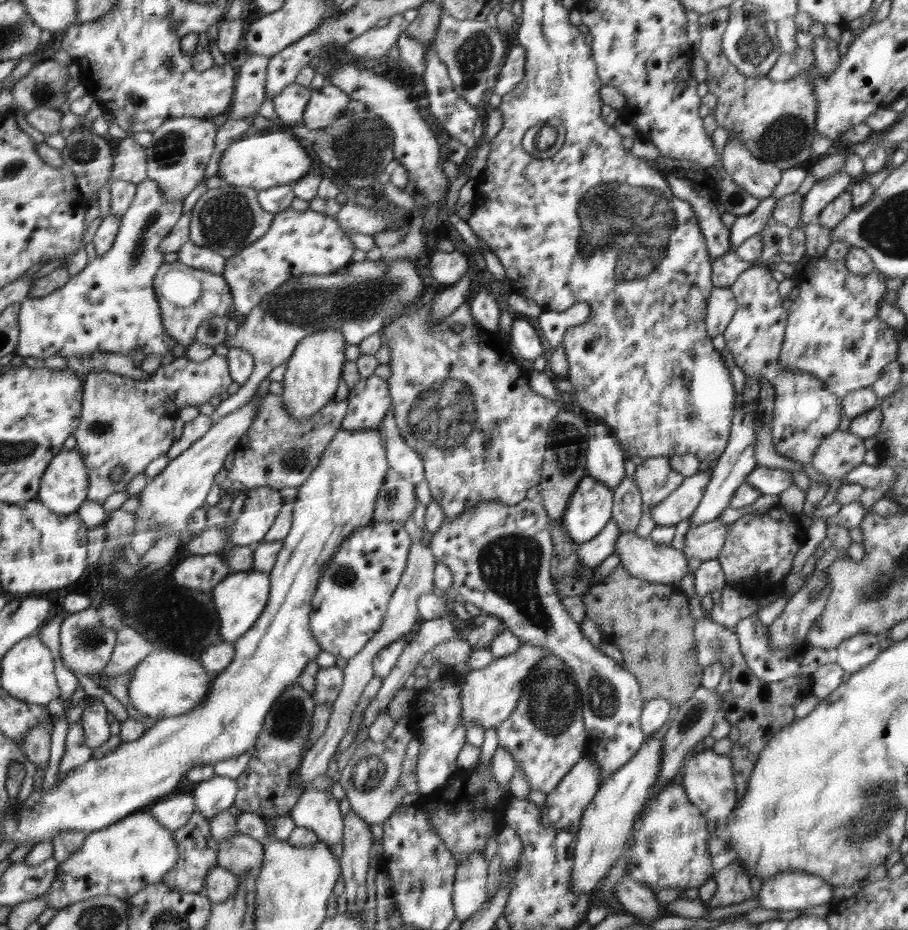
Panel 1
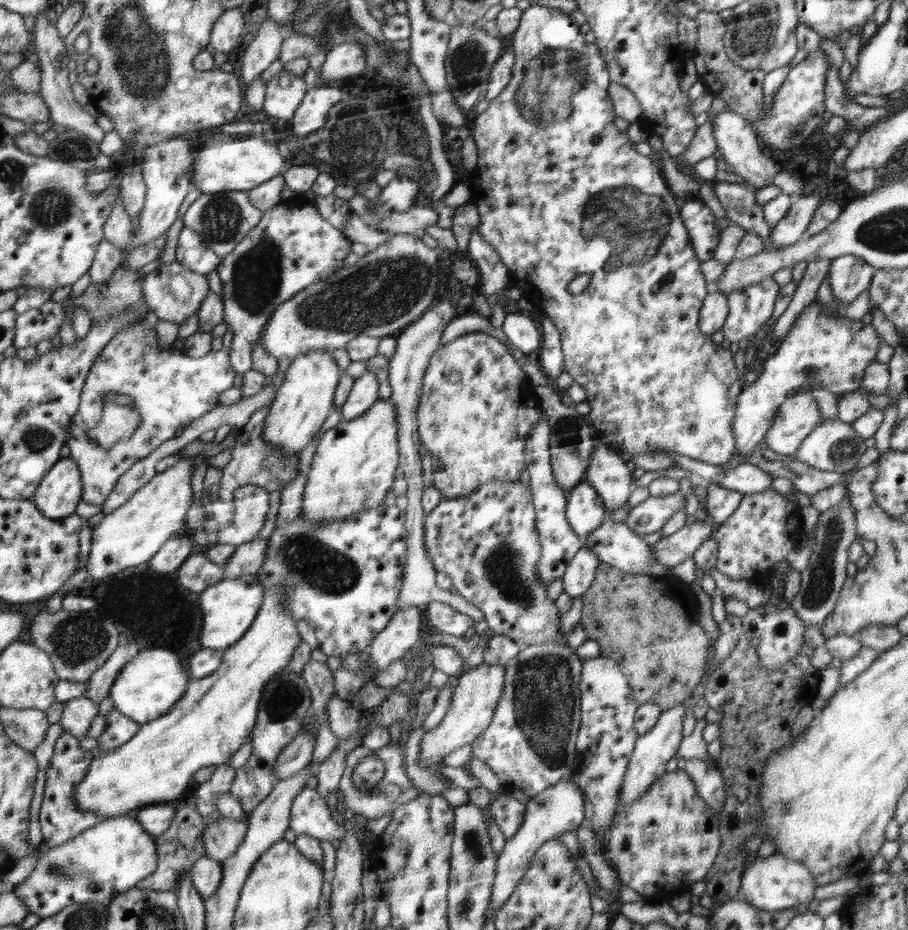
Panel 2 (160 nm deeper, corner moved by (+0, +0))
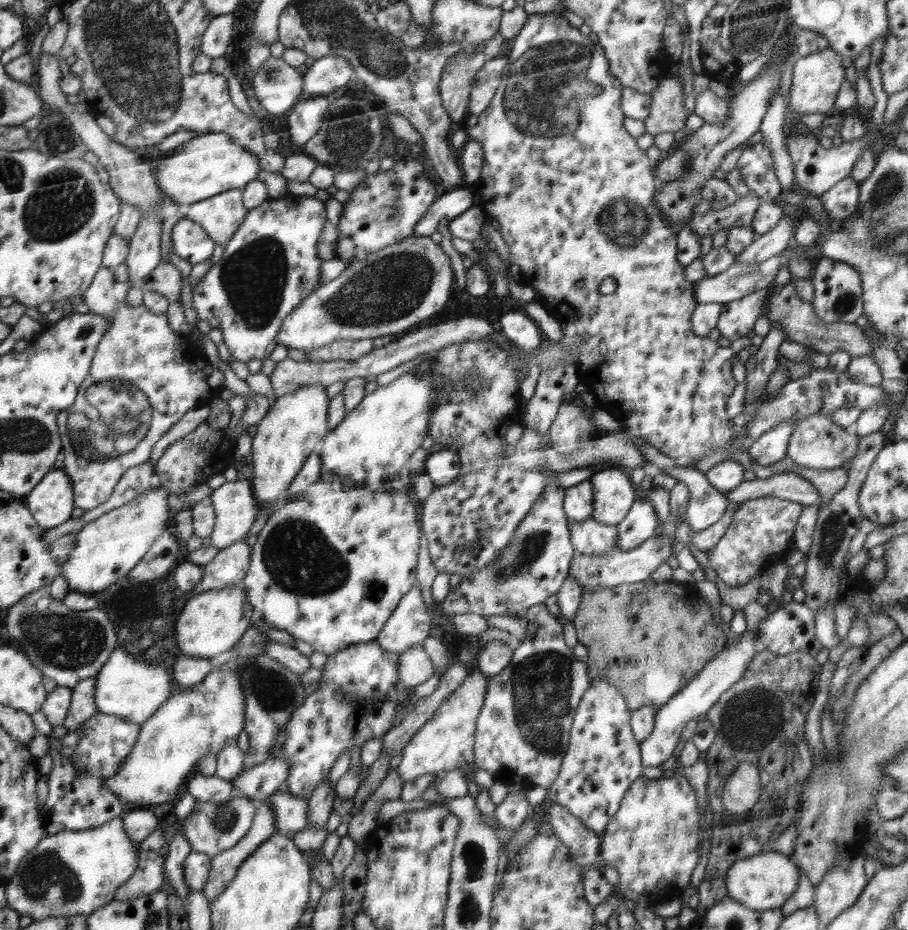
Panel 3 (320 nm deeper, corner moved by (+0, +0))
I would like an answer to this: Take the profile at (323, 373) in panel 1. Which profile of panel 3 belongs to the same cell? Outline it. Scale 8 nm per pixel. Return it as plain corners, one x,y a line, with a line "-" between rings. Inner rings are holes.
305,384
298,390
278,397
271,402
271,407
266,417
257,424
256,434
252,438
251,456
252,475
249,482
253,484
254,496
257,496
258,509
272,509
276,498
284,492
288,492
294,478
301,473
302,466
305,465
306,456
312,452
314,444
324,440
324,434
328,432
326,426
326,412
329,412
328,398
324,392
325,384

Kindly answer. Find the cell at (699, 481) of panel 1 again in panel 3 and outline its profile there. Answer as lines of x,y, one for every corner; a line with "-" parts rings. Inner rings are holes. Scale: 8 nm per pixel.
637,498
628,514
617,524
617,545
620,550
632,550
653,536
658,528
657,514
647,498

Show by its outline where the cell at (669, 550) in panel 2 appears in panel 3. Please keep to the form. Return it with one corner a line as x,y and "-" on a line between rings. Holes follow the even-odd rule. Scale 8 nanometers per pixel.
665,535
663,538
650,537
640,546
632,550
612,549
606,554
600,556
592,556
590,554
575,555
567,577
577,580
583,590
594,590
603,586
610,588
620,584
632,584
646,579
650,579
652,574
662,564
666,564
666,560
670,556
675,556
670,545
670,539

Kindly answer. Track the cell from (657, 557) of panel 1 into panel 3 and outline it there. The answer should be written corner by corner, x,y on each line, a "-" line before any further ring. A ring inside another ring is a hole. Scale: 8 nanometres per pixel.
592,517
582,522
569,520
570,540
575,554
600,556
610,552
617,545
617,525
604,524

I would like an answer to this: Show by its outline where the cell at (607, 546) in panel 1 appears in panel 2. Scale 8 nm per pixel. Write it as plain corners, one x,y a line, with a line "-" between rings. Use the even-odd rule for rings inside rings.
583,545
574,555
565,574
560,579
563,584
563,592
569,594
573,599
582,597
594,580
600,564
598,557

